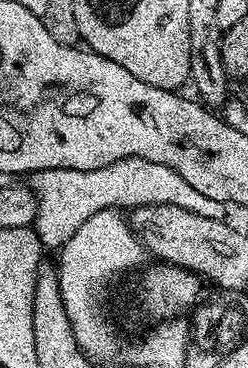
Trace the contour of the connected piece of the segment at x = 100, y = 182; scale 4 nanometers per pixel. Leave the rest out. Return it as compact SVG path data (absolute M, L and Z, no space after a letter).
M122 158L117 164L92 170L41 170L30 175L29 185L39 202L33 229L47 248L64 246L85 220L103 209L173 204L185 208L185 212L197 212L197 216L228 217L228 207L224 203L201 196L201 192L197 192L197 188L183 180L173 168L153 164L153 160L144 158Z

